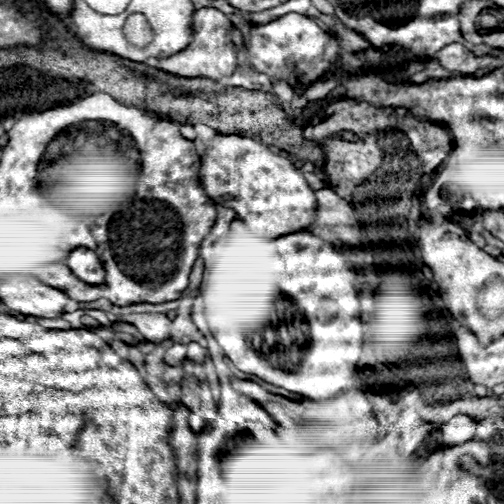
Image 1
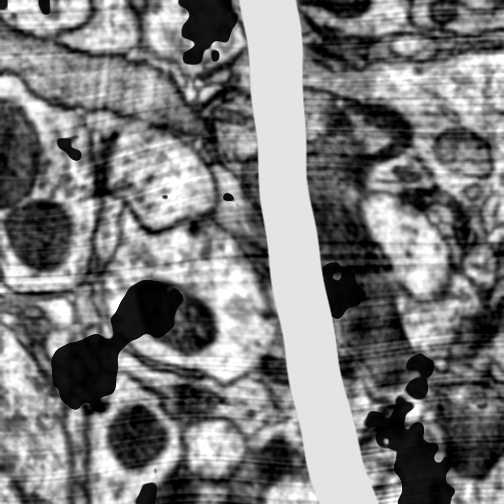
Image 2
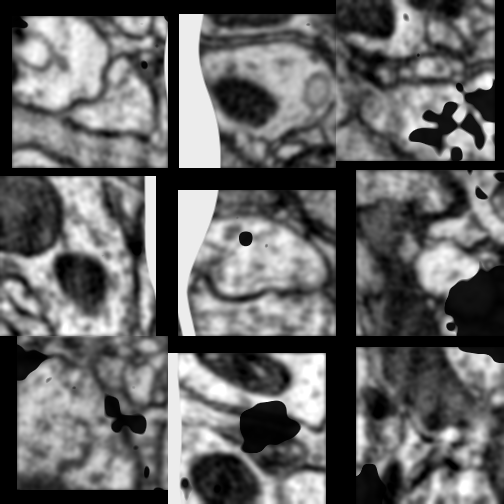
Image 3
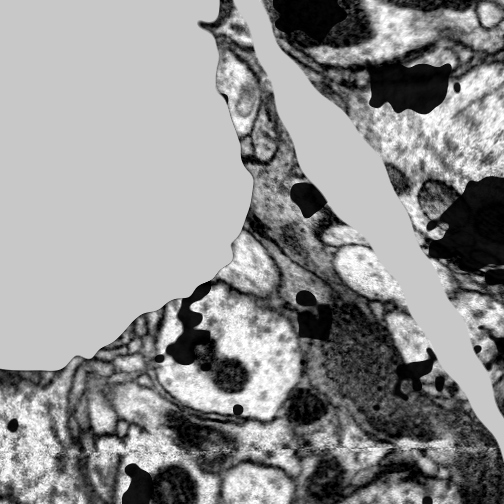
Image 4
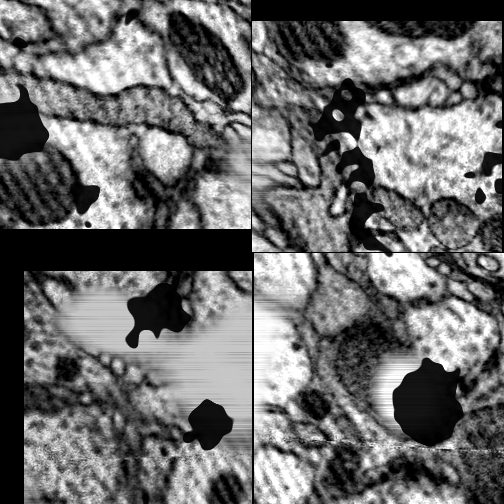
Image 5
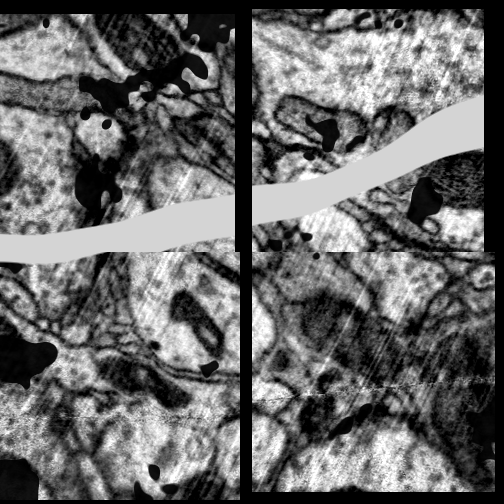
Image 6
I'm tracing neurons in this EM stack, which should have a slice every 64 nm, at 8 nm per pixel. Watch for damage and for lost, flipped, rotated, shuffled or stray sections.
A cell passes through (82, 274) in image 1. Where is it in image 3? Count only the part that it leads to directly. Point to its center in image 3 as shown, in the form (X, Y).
(24, 299)

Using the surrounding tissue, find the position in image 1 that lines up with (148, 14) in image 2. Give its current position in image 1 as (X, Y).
(240, 41)

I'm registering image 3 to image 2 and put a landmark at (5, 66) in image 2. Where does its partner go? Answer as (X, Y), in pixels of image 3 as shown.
(27, 142)

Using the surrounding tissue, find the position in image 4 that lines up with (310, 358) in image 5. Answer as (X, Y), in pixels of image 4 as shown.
(299, 355)

